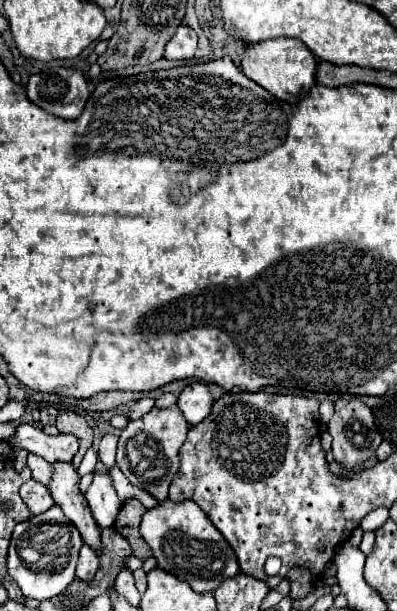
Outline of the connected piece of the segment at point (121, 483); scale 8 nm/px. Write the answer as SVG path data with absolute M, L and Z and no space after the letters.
M117 465L109 469L109 475L111 475L111 479L113 479L113 487L115 487L115 491L117 491L117 495L119 495L119 499L121 499L123 503L129 501L129 497L141 501L147 509L151 509L153 505L159 503L155 497L149 497L149 493L145 493L145 491L137 489L135 485L131 485L131 483L127 481L127 477L123 477L121 469L117 469Z

